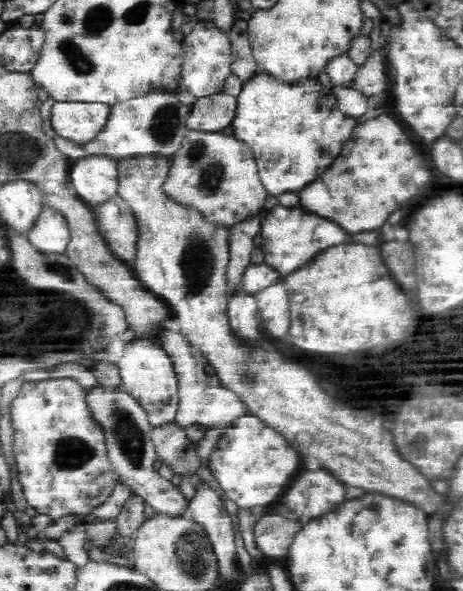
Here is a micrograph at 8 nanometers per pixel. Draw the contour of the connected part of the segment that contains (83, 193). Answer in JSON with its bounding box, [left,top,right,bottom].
[69,156,118,207]

